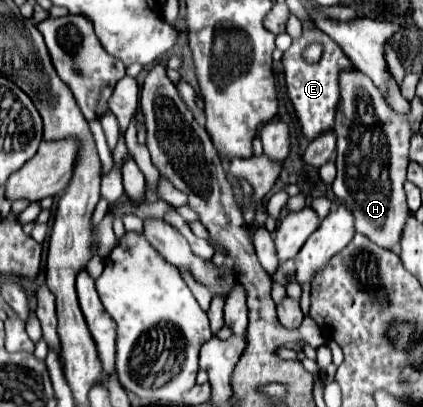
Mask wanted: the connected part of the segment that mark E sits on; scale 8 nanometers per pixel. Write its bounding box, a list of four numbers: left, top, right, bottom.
[283,21,355,141]

